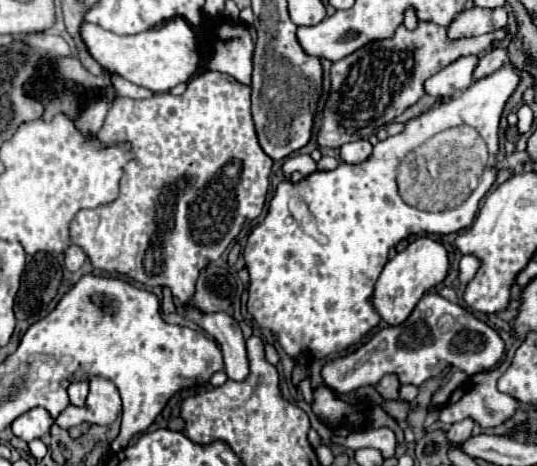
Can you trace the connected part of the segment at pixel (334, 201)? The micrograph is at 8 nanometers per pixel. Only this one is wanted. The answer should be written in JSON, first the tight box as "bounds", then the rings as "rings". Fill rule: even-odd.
{"bounds":[244,67,518,359],"rings":[[[512,67],[498,69],[496,73],[472,83],[450,103],[430,109],[416,119],[410,119],[400,135],[376,143],[372,155],[364,163],[360,165],[342,163],[332,171],[314,171],[298,183],[282,181],[276,187],[266,219],[258,223],[256,229],[248,235],[248,243],[244,247],[244,261],[250,273],[248,313],[256,319],[260,327],[270,329],[278,337],[278,343],[292,359],[296,359],[300,353],[306,351],[308,357],[312,359],[322,359],[326,355],[344,351],[380,323],[380,315],[372,305],[372,293],[376,279],[380,277],[388,261],[388,251],[398,241],[406,239],[408,235],[422,235],[422,233],[438,233],[438,235],[456,233],[472,225],[480,199],[496,179],[494,153],[498,151],[498,135],[496,135],[498,121],[506,99],[518,85],[518,75],[514,75],[510,69]],[[452,125],[472,125],[478,131],[478,135],[484,137],[488,153],[492,153],[492,157],[488,157],[488,169],[484,169],[480,177],[480,185],[456,209],[446,209],[444,213],[424,213],[422,209],[412,209],[412,205],[404,205],[396,189],[396,169],[400,167],[404,153],[418,149],[424,141],[428,141],[436,133],[452,129]]]}

